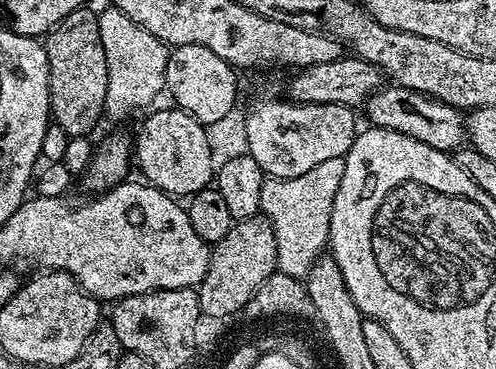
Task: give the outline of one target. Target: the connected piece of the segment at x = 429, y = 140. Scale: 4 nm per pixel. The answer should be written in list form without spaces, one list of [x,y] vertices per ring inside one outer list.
[[[386,83],[370,96],[364,106],[364,112],[370,120],[367,122],[375,129],[387,129],[396,131],[400,135],[408,135],[428,147],[439,149],[442,153],[463,148],[466,137],[463,114],[435,97],[405,89],[393,83]]]

